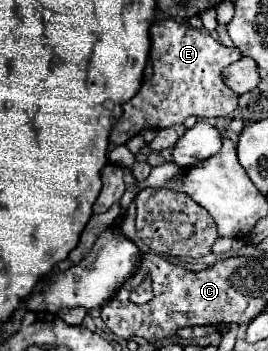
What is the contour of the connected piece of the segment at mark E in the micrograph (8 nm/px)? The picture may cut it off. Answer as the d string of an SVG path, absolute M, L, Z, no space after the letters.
M164 19L164 21L156 21L150 27L150 63L152 63L152 77L146 79L140 87L140 91L122 105L124 113L118 119L118 123L114 125L112 133L110 133L110 143L112 145L124 145L130 137L146 131L146 129L166 129L166 127L174 127L184 123L186 117L194 115L198 119L210 119L210 117L228 117L236 107L238 107L238 95L230 93L230 89L226 89L226 85L222 83L222 69L234 61L238 61L242 55L238 53L238 49L234 47L224 47L220 45L214 37L210 37L210 33L192 29L184 23L178 23L174 19Z

